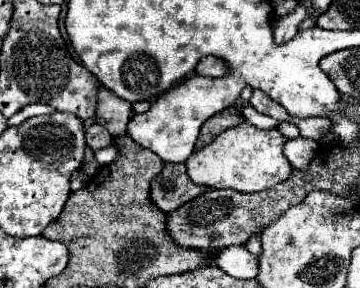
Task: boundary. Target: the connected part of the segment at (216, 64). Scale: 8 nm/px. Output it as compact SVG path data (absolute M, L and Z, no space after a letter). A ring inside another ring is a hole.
M203 57L197 67L195 67L197 75L205 75L205 77L221 77L227 73L227 67L221 59L217 57Z

